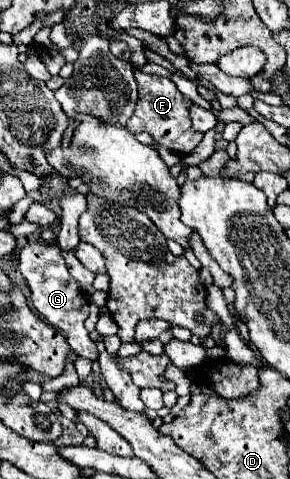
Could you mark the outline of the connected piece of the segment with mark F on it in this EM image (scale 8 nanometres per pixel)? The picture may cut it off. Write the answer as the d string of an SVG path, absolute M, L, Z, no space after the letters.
M133 68L133 74L139 84L139 102L135 106L133 116L127 120L127 130L151 134L155 142L159 142L161 146L165 146L177 156L191 154L191 150L195 150L201 144L203 134L195 132L189 122L189 98L185 98L177 90L171 78L157 76L157 74L143 74L139 68Z

